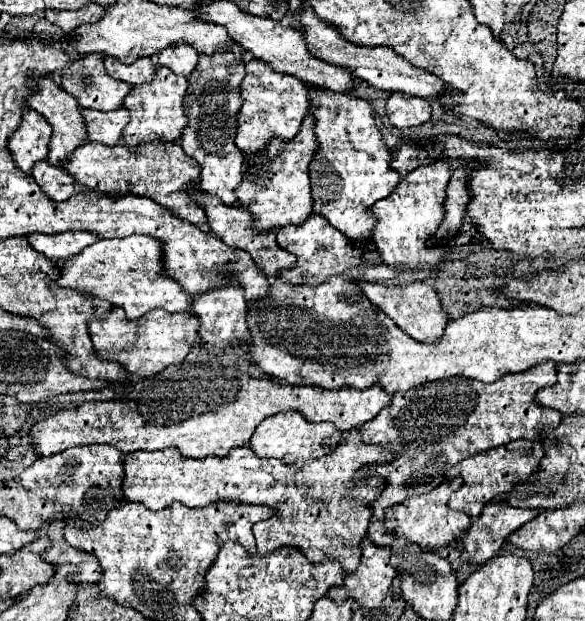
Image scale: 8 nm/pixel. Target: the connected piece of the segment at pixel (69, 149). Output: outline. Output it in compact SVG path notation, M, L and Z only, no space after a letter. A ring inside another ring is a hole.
M43 79L37 85L37 93L29 97L29 107L35 109L37 113L41 113L47 119L47 123L53 127L47 161L53 163L55 167L63 167L65 157L69 157L77 147L85 145L85 141L87 141L87 129L85 129L85 121L83 121L79 103L73 101L73 97L67 91L63 91L59 85L55 85L51 79Z

